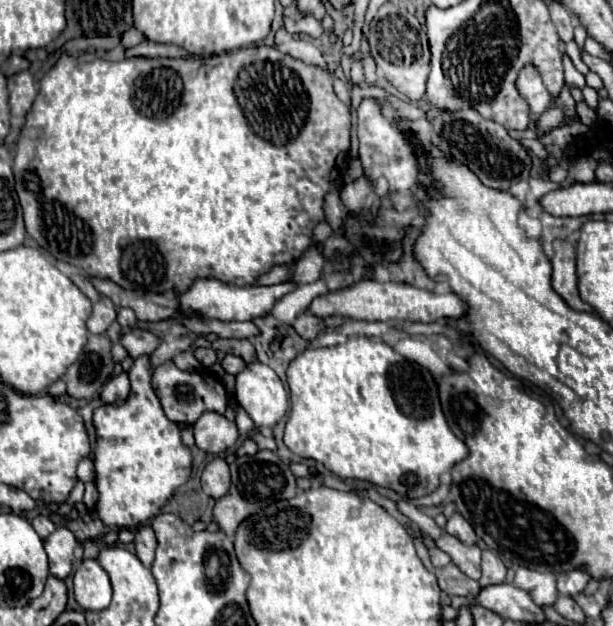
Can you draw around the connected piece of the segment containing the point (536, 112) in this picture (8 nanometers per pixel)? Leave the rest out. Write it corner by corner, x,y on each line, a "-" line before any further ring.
525,64
521,68
517,80
515,80
517,92
521,92
521,98
529,104
529,118
537,122
543,112
547,112
553,106
553,96
545,88
537,68
533,64

